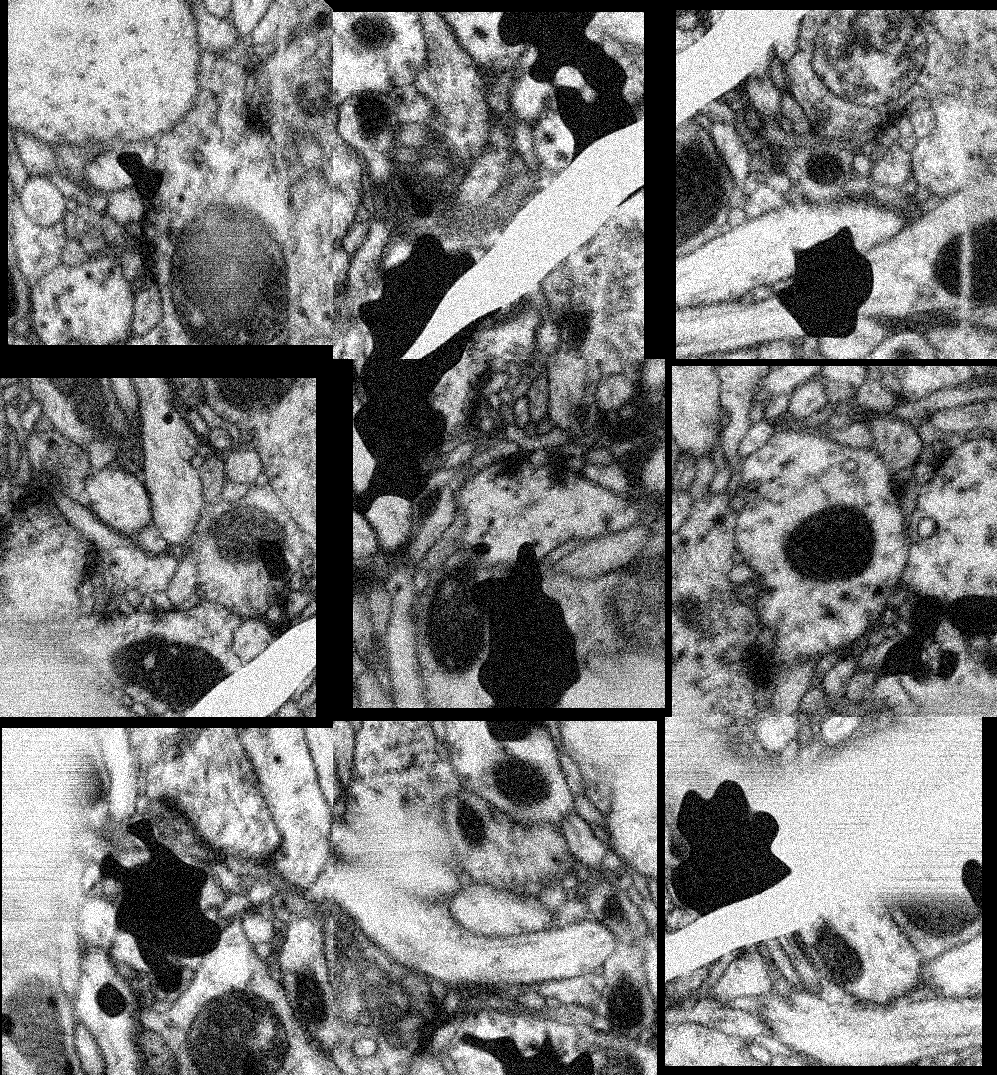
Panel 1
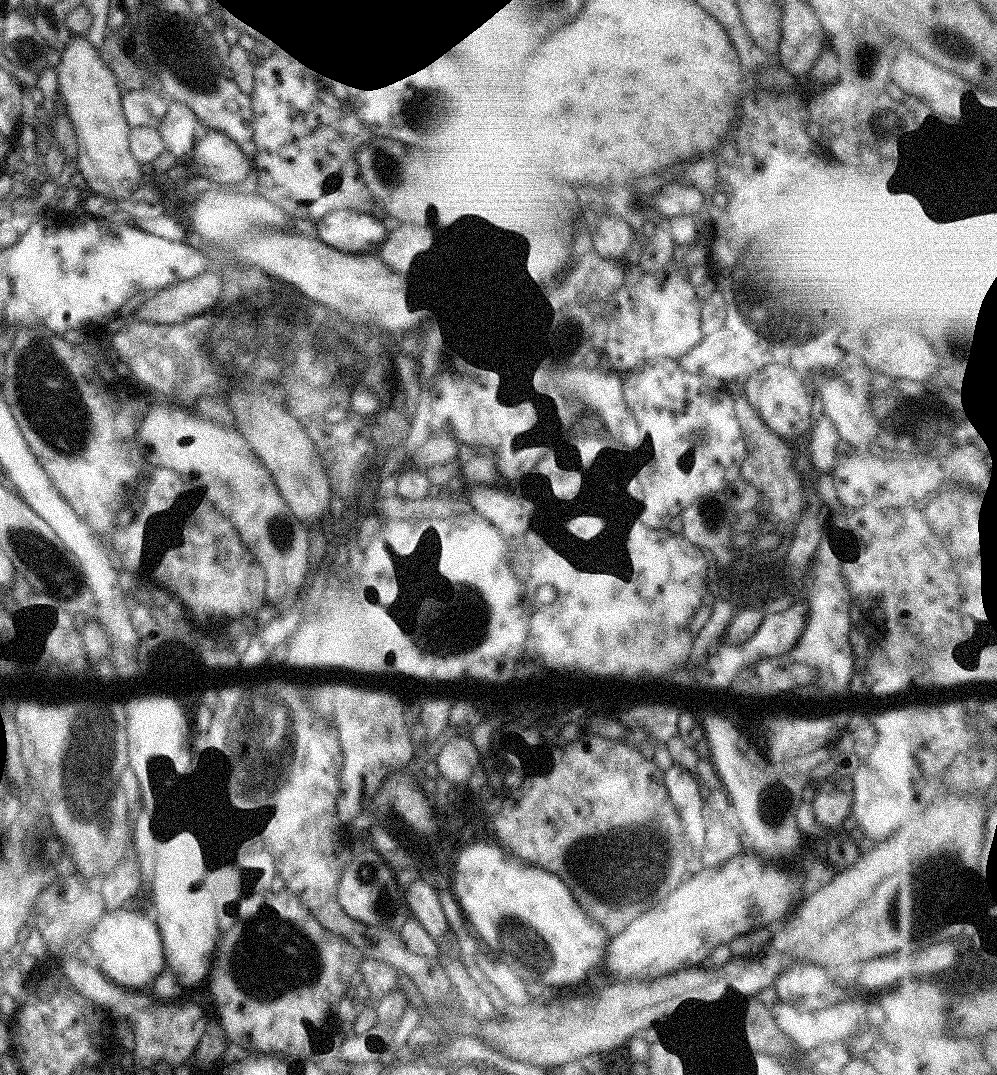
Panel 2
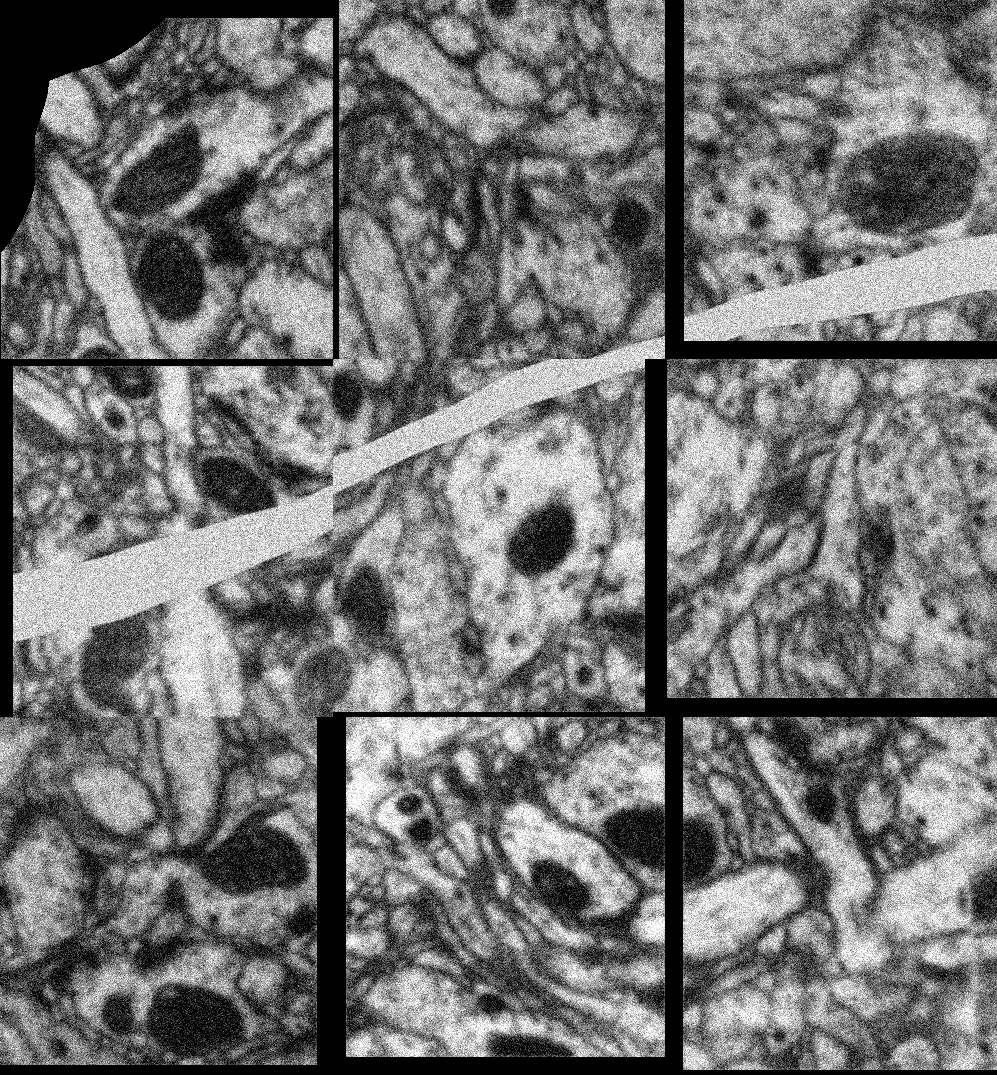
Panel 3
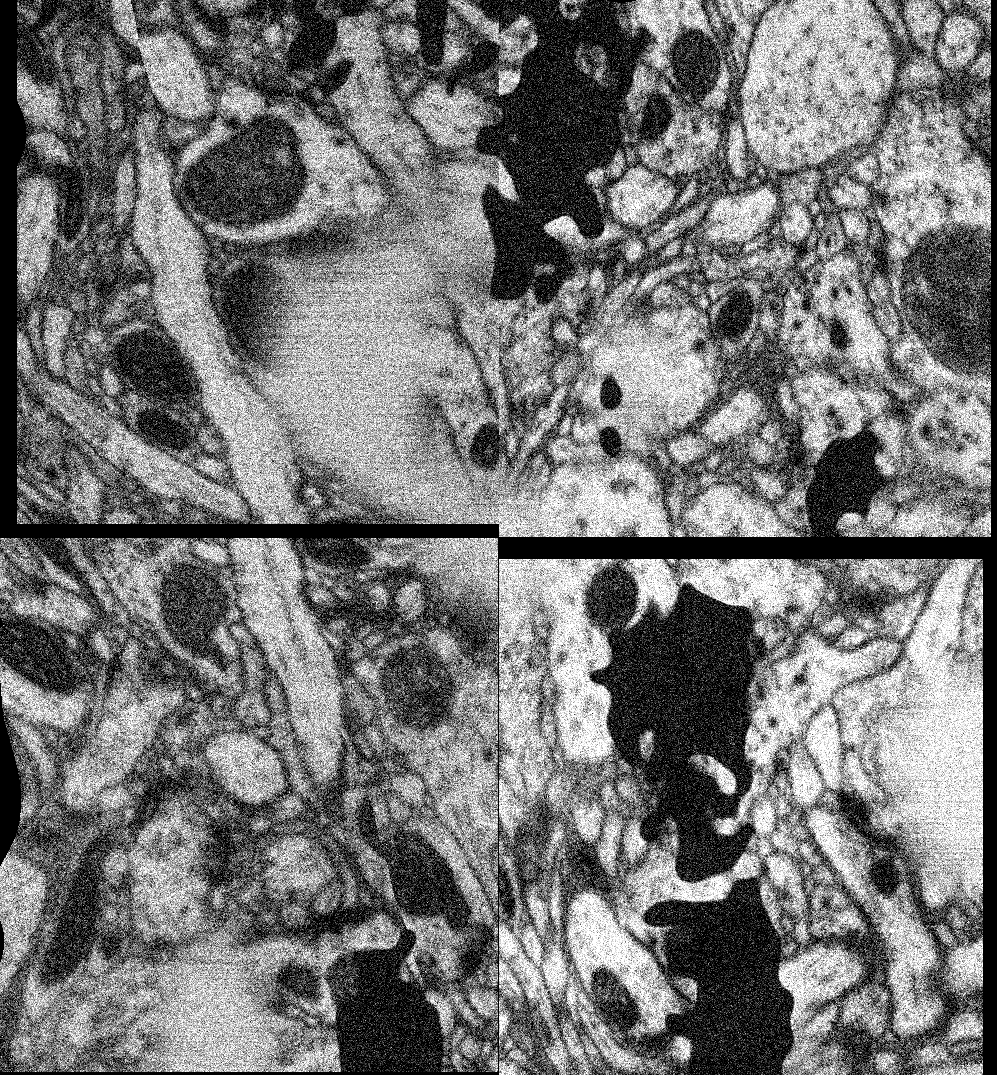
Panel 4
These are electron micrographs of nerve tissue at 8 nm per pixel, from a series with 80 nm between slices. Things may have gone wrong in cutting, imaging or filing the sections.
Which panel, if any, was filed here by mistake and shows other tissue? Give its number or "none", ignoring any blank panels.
none

